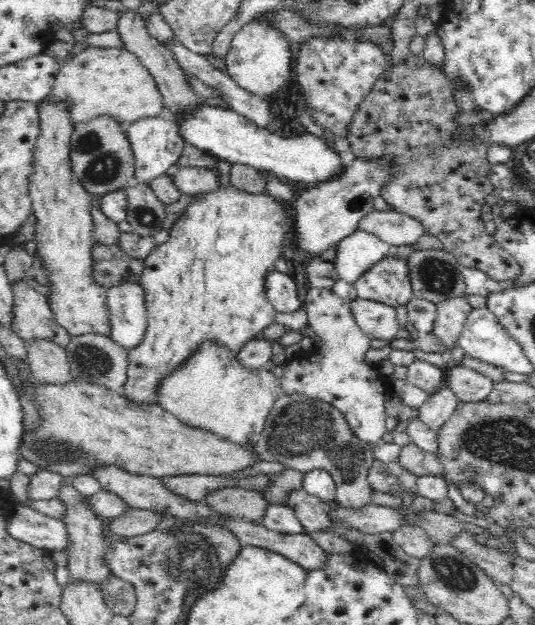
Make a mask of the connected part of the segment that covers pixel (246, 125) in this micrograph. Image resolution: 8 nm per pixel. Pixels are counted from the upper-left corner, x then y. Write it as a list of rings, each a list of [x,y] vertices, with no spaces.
[[[199,102],[197,108],[185,110],[181,118],[177,118],[179,136],[185,144],[191,144],[203,152],[217,156],[219,160],[227,160],[231,164],[245,164],[255,170],[271,172],[279,178],[287,180],[303,180],[303,182],[323,182],[337,176],[345,166],[339,154],[331,152],[331,142],[317,136],[303,138],[281,138],[271,134],[269,130],[259,128],[249,118],[225,106],[211,106],[207,102]]]

